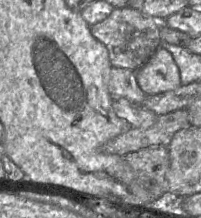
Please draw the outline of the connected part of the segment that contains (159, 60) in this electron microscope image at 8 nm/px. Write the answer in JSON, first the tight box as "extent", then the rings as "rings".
{"extent":[136,47,181,95],"rings":[[[162,47],[136,72],[140,89],[147,95],[157,95],[181,86],[179,69],[169,51]]]}

